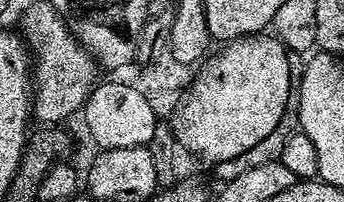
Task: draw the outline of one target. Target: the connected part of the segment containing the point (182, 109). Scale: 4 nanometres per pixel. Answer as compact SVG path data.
M273 34L239 36L237 40L223 43L219 48L222 49L218 53L215 51L201 61L200 67L193 73L190 84L178 97L178 104L168 120L175 138L178 139L179 149L192 153L199 161L211 160L214 164L234 160L237 156L252 151L261 140L268 139L277 130L286 107L289 104L291 107L292 104L289 60L291 57L277 36Z

